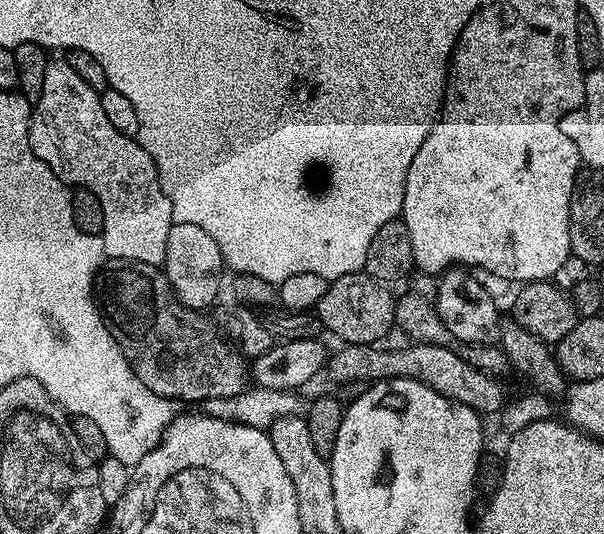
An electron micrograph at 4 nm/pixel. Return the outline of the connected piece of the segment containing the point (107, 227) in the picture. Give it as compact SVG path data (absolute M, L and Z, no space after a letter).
M66 61L49 62L46 78L42 80L42 93L34 100L32 119L28 122L28 140L32 152L64 183L76 189L94 193L102 205L104 214L104 253L109 260L134 261L135 263L163 264L166 257L166 237L170 237L170 229L174 222L170 197L162 193L162 185L158 181L158 169L142 149L139 138L123 135L110 125L106 113L102 113L100 92L96 91Z

